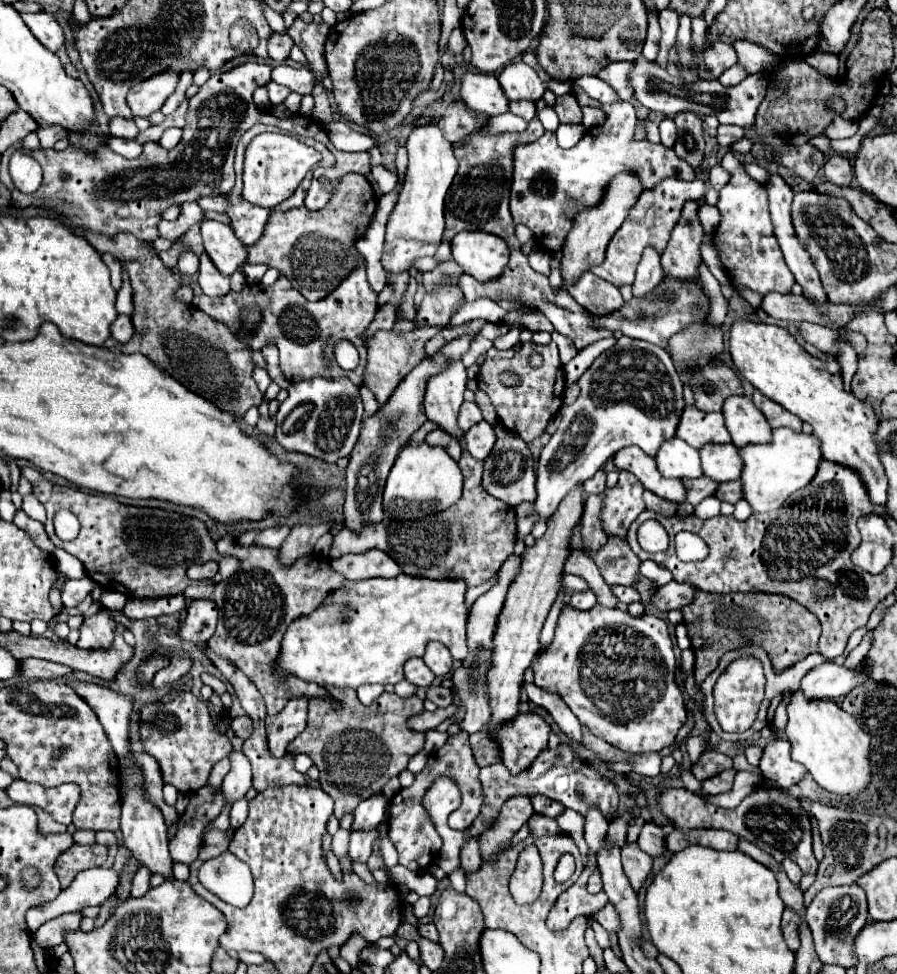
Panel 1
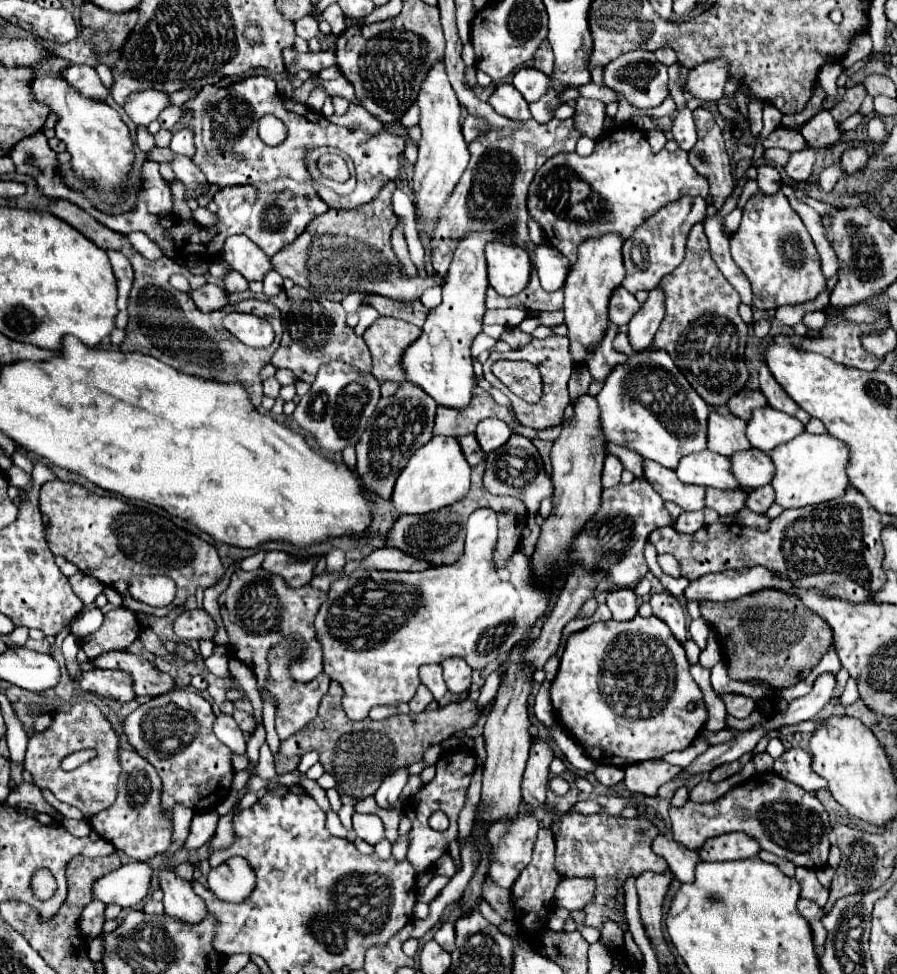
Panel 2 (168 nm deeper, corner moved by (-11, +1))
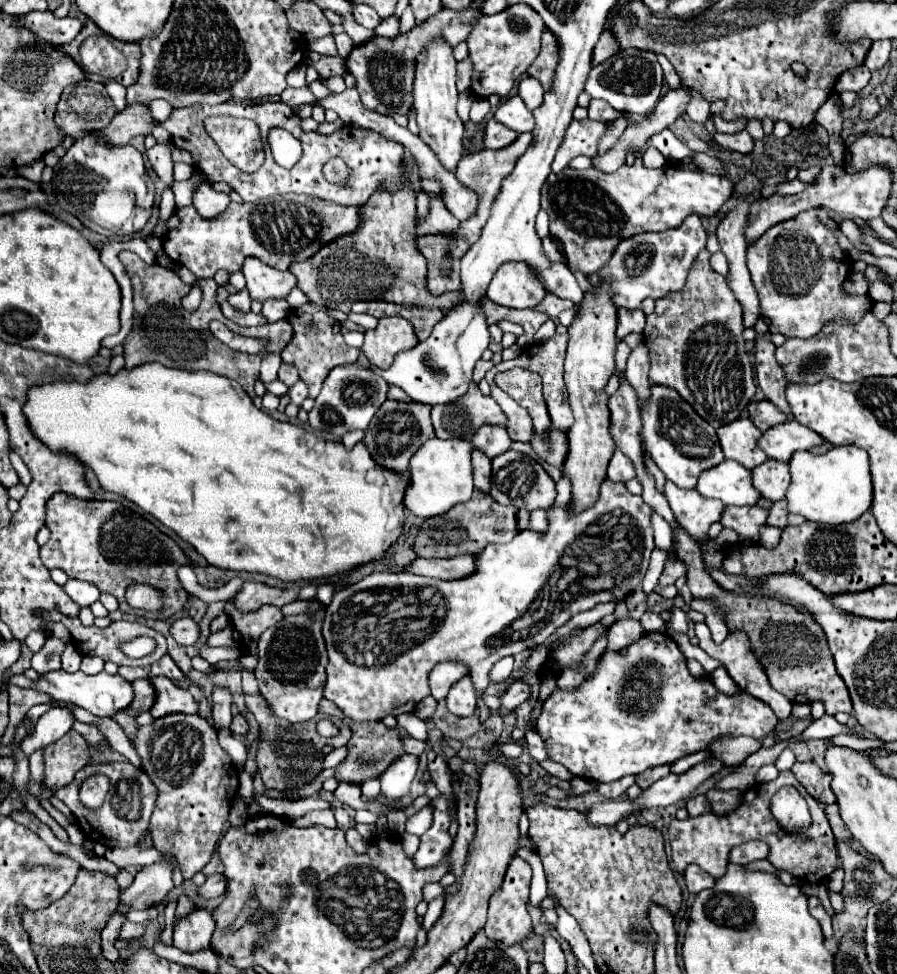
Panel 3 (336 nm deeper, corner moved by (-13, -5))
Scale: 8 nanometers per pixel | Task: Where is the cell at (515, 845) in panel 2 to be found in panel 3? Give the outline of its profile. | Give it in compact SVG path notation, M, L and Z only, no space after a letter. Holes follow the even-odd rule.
M514 856L508 872L504 876L502 886L498 888L498 892L490 898L490 908L488 908L488 922L484 926L484 932L490 940L494 942L502 942L502 944L516 944L520 942L526 934L532 932L532 920L530 914L526 910L526 902L528 902L528 890L530 890L530 878L532 878L532 868L526 860L522 860L520 856Z

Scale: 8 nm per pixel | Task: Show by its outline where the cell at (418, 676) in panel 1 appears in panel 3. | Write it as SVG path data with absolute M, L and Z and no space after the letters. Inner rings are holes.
M440 662L430 672L430 692L436 700L444 700L450 686L468 674L468 668L460 662Z

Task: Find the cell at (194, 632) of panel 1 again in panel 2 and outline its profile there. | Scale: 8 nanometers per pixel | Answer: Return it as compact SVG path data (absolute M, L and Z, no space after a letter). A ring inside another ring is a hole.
M202 608L186 610L174 620L174 634L182 640L212 640L214 632L214 618Z

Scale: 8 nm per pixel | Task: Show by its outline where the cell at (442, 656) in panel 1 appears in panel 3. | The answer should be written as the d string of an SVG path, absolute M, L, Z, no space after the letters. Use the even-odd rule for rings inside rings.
M464 676L458 680L458 684L452 684L448 696L446 696L448 710L456 716L470 716L476 710L476 692L474 682L470 676Z

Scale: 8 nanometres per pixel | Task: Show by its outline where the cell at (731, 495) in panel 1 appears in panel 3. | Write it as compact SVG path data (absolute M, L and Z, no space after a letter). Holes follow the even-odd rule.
M784 498L778 500L778 502L772 502L772 506L770 506L770 510L768 510L768 520L766 520L766 524L768 524L768 526L784 528L784 526L786 526L786 514L788 514L788 510L786 510L786 500L784 500Z

